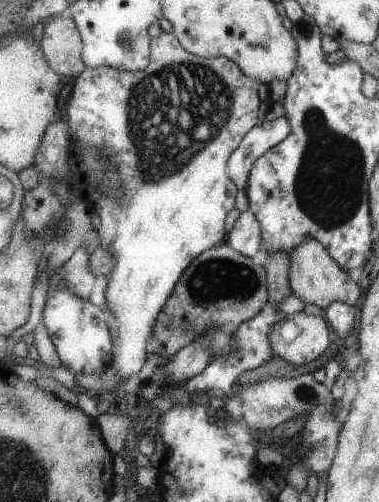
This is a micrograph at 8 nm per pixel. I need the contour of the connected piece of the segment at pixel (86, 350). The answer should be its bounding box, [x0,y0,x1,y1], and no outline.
[40,286,113,375]

